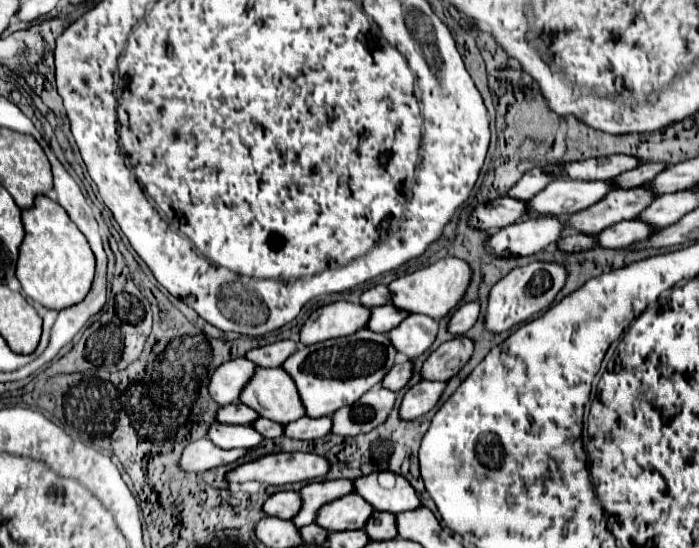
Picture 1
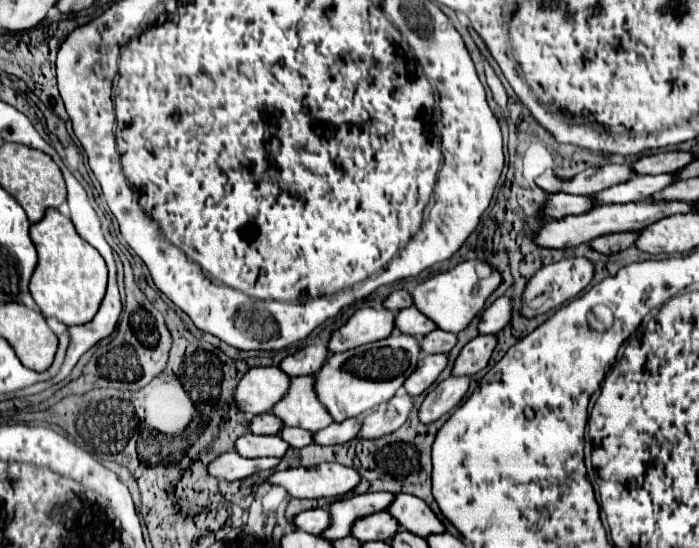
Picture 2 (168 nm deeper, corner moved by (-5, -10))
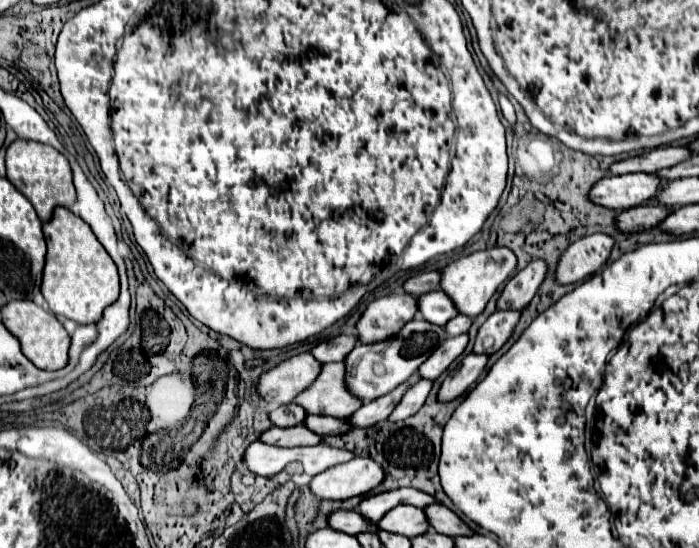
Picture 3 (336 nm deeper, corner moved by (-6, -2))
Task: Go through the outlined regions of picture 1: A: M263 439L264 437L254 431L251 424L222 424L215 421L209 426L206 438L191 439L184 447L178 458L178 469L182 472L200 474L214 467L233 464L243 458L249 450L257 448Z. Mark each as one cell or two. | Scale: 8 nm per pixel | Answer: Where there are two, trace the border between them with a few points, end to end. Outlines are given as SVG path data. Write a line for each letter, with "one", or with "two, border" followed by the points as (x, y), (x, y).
A: two, border (206, 438), (221, 448), (243, 447), (248, 450)

